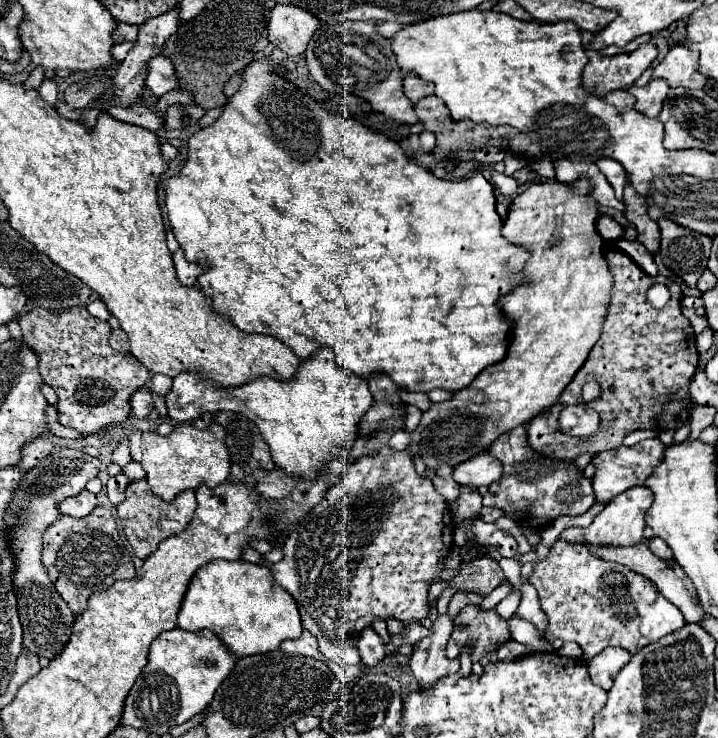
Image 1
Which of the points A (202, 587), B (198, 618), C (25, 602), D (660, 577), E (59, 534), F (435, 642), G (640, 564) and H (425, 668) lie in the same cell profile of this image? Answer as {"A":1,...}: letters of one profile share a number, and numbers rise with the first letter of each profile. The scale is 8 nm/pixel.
{"A":1,"B":1,"C":2,"D":3,"E":4,"F":5,"G":3,"H":5}

